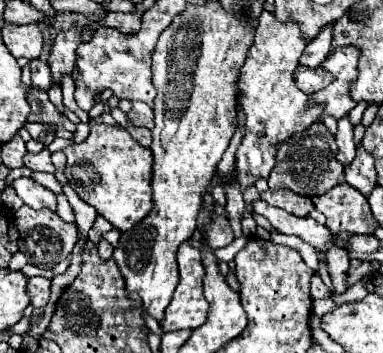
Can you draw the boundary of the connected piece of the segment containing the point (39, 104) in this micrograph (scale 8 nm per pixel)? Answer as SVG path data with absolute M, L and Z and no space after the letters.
M28 89L28 103L30 103L30 115L28 115L28 123L32 123L32 121L38 121L38 123L52 123L52 125L56 125L56 127L64 127L64 129L68 129L70 133L74 133L74 129L76 129L76 125L64 115L64 113L60 113L54 105L52 105L52 101L48 99L48 95L46 95L46 91L40 91L40 89Z

